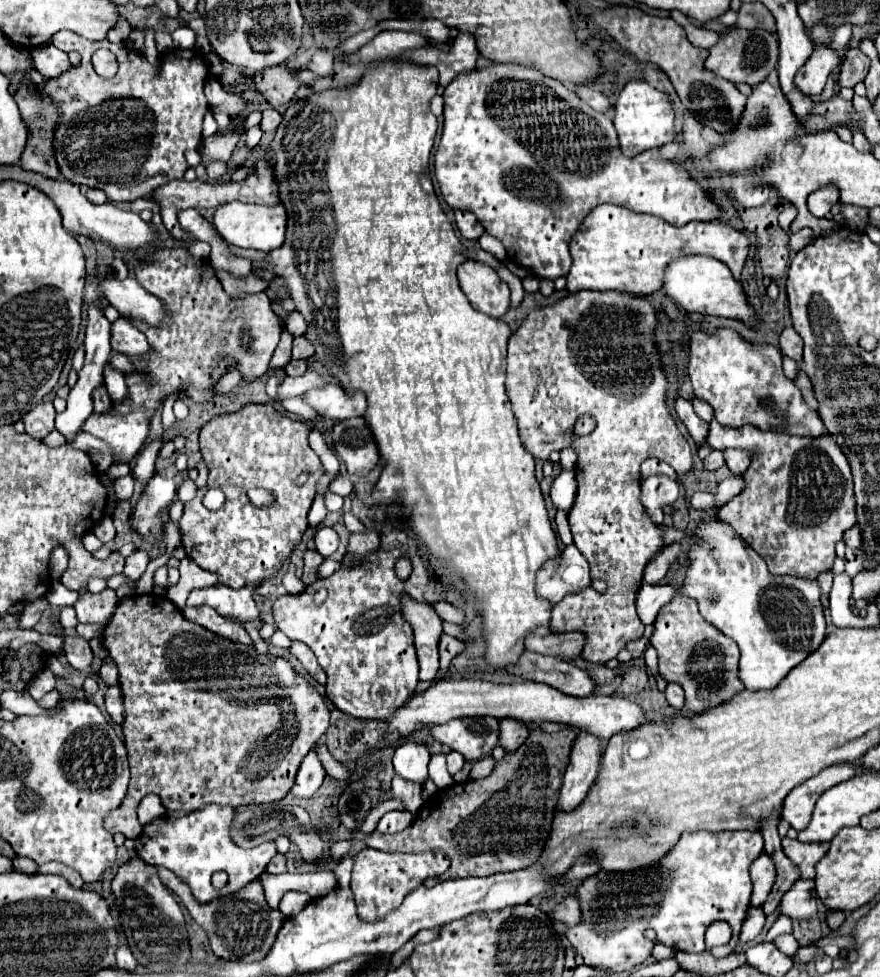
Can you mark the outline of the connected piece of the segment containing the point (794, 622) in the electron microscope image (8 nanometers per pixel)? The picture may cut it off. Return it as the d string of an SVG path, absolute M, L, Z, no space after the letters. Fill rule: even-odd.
M702 516L700 524L694 528L694 538L696 546L688 550L690 566L680 594L694 598L702 618L738 644L738 678L748 690L776 688L794 666L822 644L826 636L818 580L806 578L806 594L764 594L770 586L782 590L782 584L768 572L764 558L730 530L728 524L718 516ZM710 590L720 592L716 602L708 600Z

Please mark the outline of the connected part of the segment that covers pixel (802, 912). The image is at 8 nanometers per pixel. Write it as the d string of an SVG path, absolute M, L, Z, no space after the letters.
M796 880L794 886L784 894L780 912L790 918L816 916L816 890L814 880Z

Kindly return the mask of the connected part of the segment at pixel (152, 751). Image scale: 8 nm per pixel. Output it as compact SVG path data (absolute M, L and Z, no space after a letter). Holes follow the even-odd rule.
M130 596L124 598L118 606L116 612L110 620L110 624L104 630L104 646L108 650L108 656L114 658L114 662L118 664L120 670L120 690L124 694L124 706L126 706L126 720L122 724L124 730L124 744L128 750L128 760L130 760L130 786L128 792L122 800L122 804L112 810L106 818L104 818L104 828L110 834L124 834L126 838L138 838L142 824L136 818L136 806L140 804L140 800L146 794L158 794L164 808L166 810L200 810L208 804L220 804L220 806L248 806L248 804L270 804L270 802L278 802L282 800L296 778L296 772L300 768L300 762L304 760L304 756L312 750L312 746L324 736L324 732L330 726L330 710L324 704L324 698L318 694L318 690L302 676L294 670L294 666L280 658L280 656L272 656L272 654L258 654L254 646L244 646L232 640L226 640L190 620L184 618L184 614L180 612L180 608L176 604L172 604L168 598L164 596ZM290 702L290 708L284 708L284 704Z

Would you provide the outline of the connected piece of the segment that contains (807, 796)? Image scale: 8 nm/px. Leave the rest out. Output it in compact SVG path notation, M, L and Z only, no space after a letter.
M836 764L820 774L812 776L808 782L802 782L784 798L784 808L782 808L782 818L796 830L804 830L810 824L816 800L830 790L832 786L850 780L856 774L856 766L852 764Z

